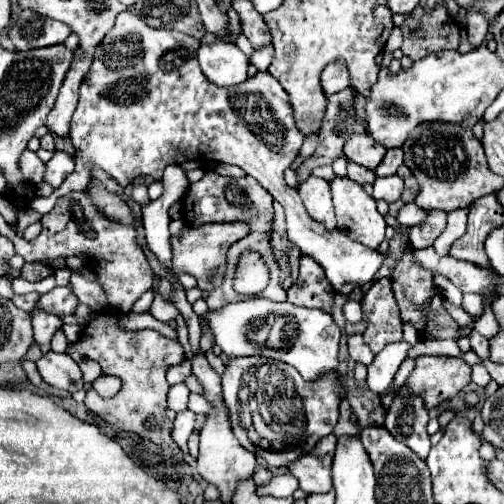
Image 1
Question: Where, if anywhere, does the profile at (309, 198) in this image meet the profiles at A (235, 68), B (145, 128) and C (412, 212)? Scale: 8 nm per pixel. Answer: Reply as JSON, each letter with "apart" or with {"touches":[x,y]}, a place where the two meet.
{"A":"apart","B":{"touches":[310,215]},"C":"apart"}

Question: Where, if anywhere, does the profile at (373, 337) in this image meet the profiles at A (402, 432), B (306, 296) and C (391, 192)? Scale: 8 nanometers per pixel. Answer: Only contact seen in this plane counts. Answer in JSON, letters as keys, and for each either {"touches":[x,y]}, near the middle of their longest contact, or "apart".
{"A":"apart","B":"apart","C":"apart"}

